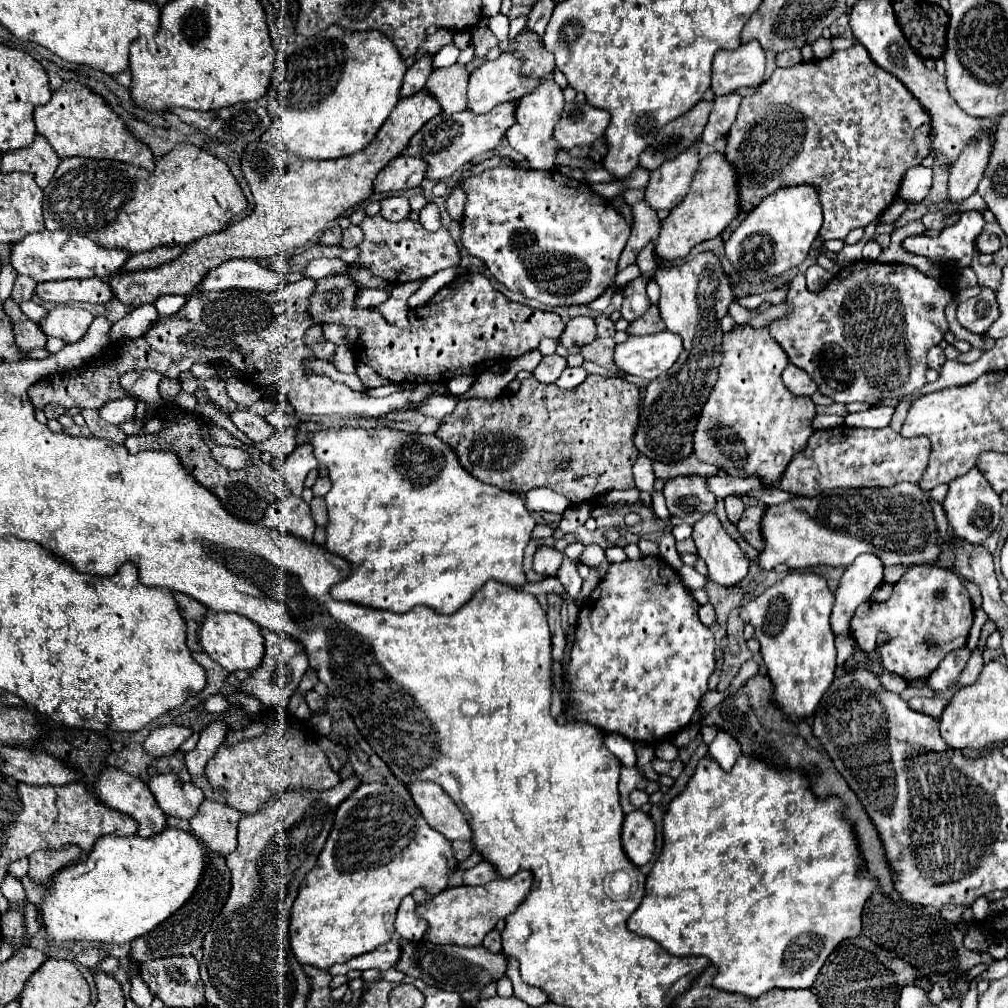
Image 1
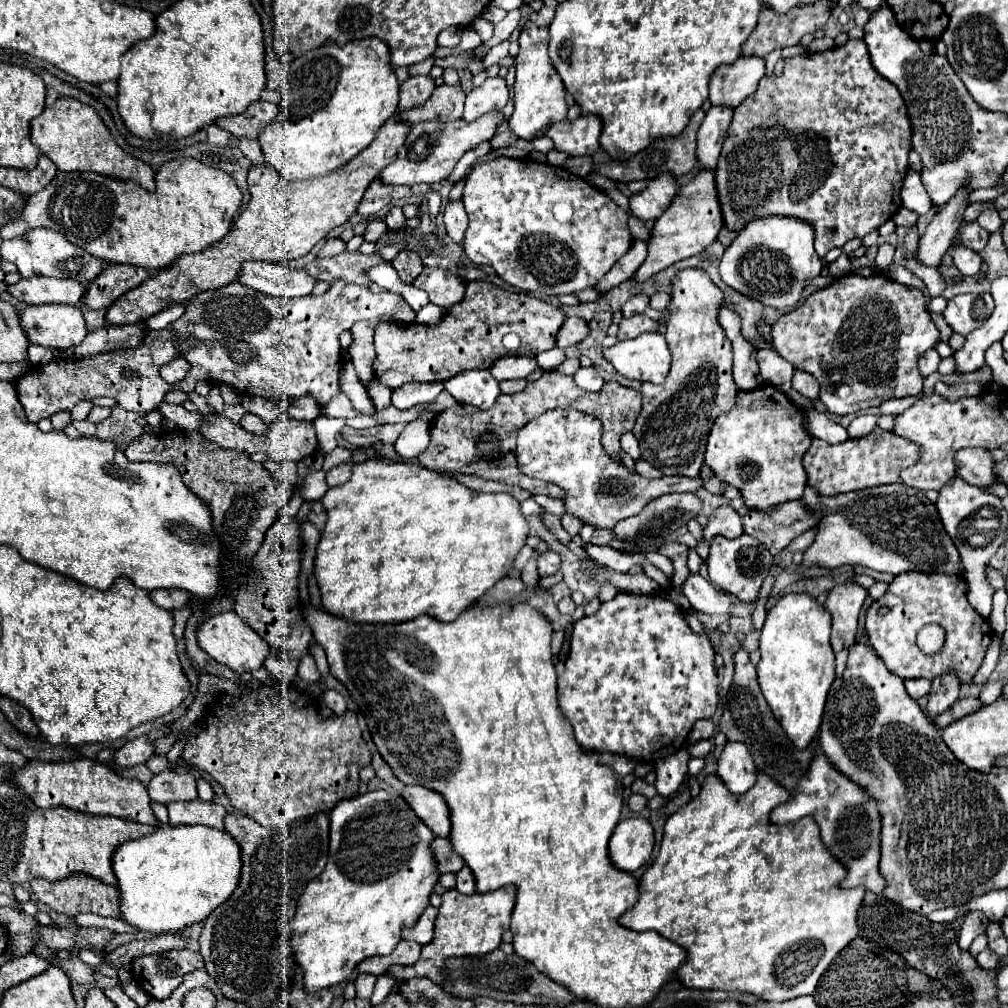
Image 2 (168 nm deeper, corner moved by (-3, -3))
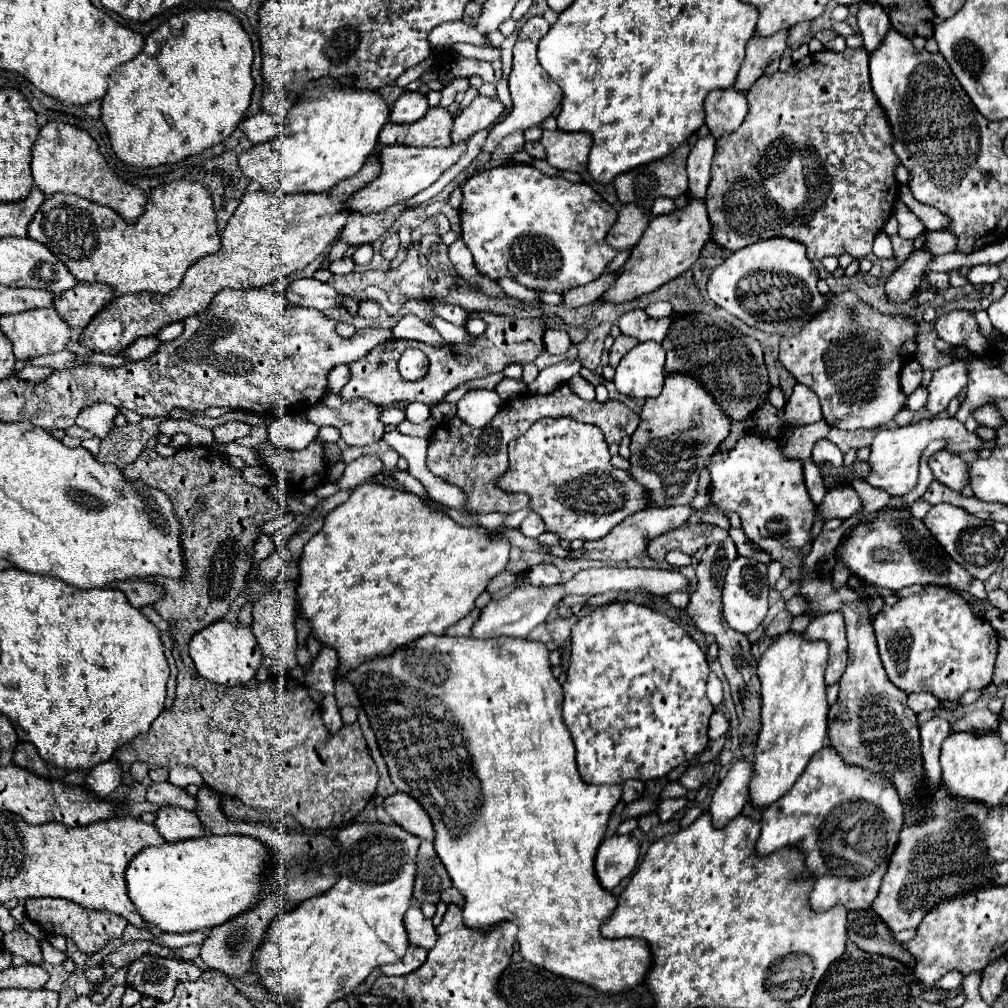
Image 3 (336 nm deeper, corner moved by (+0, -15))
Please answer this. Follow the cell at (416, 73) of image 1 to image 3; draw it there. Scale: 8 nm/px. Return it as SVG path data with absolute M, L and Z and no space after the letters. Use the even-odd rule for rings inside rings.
M403 92L391 108L391 120L397 124L411 124L423 118L429 110L427 96L421 92Z

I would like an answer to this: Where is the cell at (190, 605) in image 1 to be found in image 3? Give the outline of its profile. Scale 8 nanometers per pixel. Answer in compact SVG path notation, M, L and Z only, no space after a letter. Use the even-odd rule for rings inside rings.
M129 580L129 582L121 582L121 584L113 584L113 588L117 590L123 590L127 600L137 608L137 610L143 610L143 608L153 608L153 602L161 598L161 592L163 588L161 586L155 586L151 582L139 582L139 580Z

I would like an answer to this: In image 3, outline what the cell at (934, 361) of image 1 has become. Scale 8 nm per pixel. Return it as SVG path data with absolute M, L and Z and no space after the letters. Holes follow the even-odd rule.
M907 360L905 368L901 370L901 390L905 390L905 394L909 396L911 392L915 392L915 388L919 388L923 378L923 366L917 360Z

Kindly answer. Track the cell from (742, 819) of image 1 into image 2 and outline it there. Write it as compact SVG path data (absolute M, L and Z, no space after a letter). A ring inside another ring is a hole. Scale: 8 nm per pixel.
M758 774L756 786L740 796L730 794L720 778L708 776L698 798L666 820L660 852L638 880L638 904L624 912L618 924L630 930L656 930L682 946L688 956L676 974L686 988L738 990L766 1002L814 994L824 970L858 934L856 912L866 890L838 888L844 866L828 856L814 820L802 818L788 828L770 824L770 812L788 798L790 792L766 774Z

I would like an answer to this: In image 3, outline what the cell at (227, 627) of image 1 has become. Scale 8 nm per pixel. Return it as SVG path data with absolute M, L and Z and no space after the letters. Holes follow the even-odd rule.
M219 620L197 632L189 642L189 656L193 658L193 664L201 676L223 686L247 684L257 674L263 660L261 648L251 628L247 628L241 622L227 622L227 620Z

